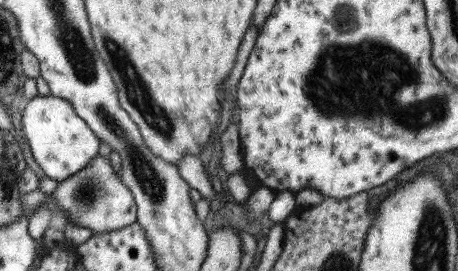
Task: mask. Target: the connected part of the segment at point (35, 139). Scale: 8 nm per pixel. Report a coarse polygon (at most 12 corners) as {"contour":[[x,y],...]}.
{"contour":[[63,98],[28,99],[20,125],[57,182],[98,156],[99,140]]}

